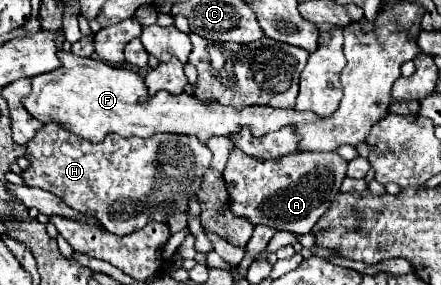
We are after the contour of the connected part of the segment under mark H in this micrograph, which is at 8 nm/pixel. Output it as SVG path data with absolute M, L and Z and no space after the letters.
M47 123L27 143L29 167L21 171L27 187L39 187L57 195L71 209L93 215L113 235L129 235L149 219L167 221L173 211L187 211L189 195L201 185L201 173L209 167L211 151L197 137L157 133L149 139L107 135L101 143L85 141L57 123Z

